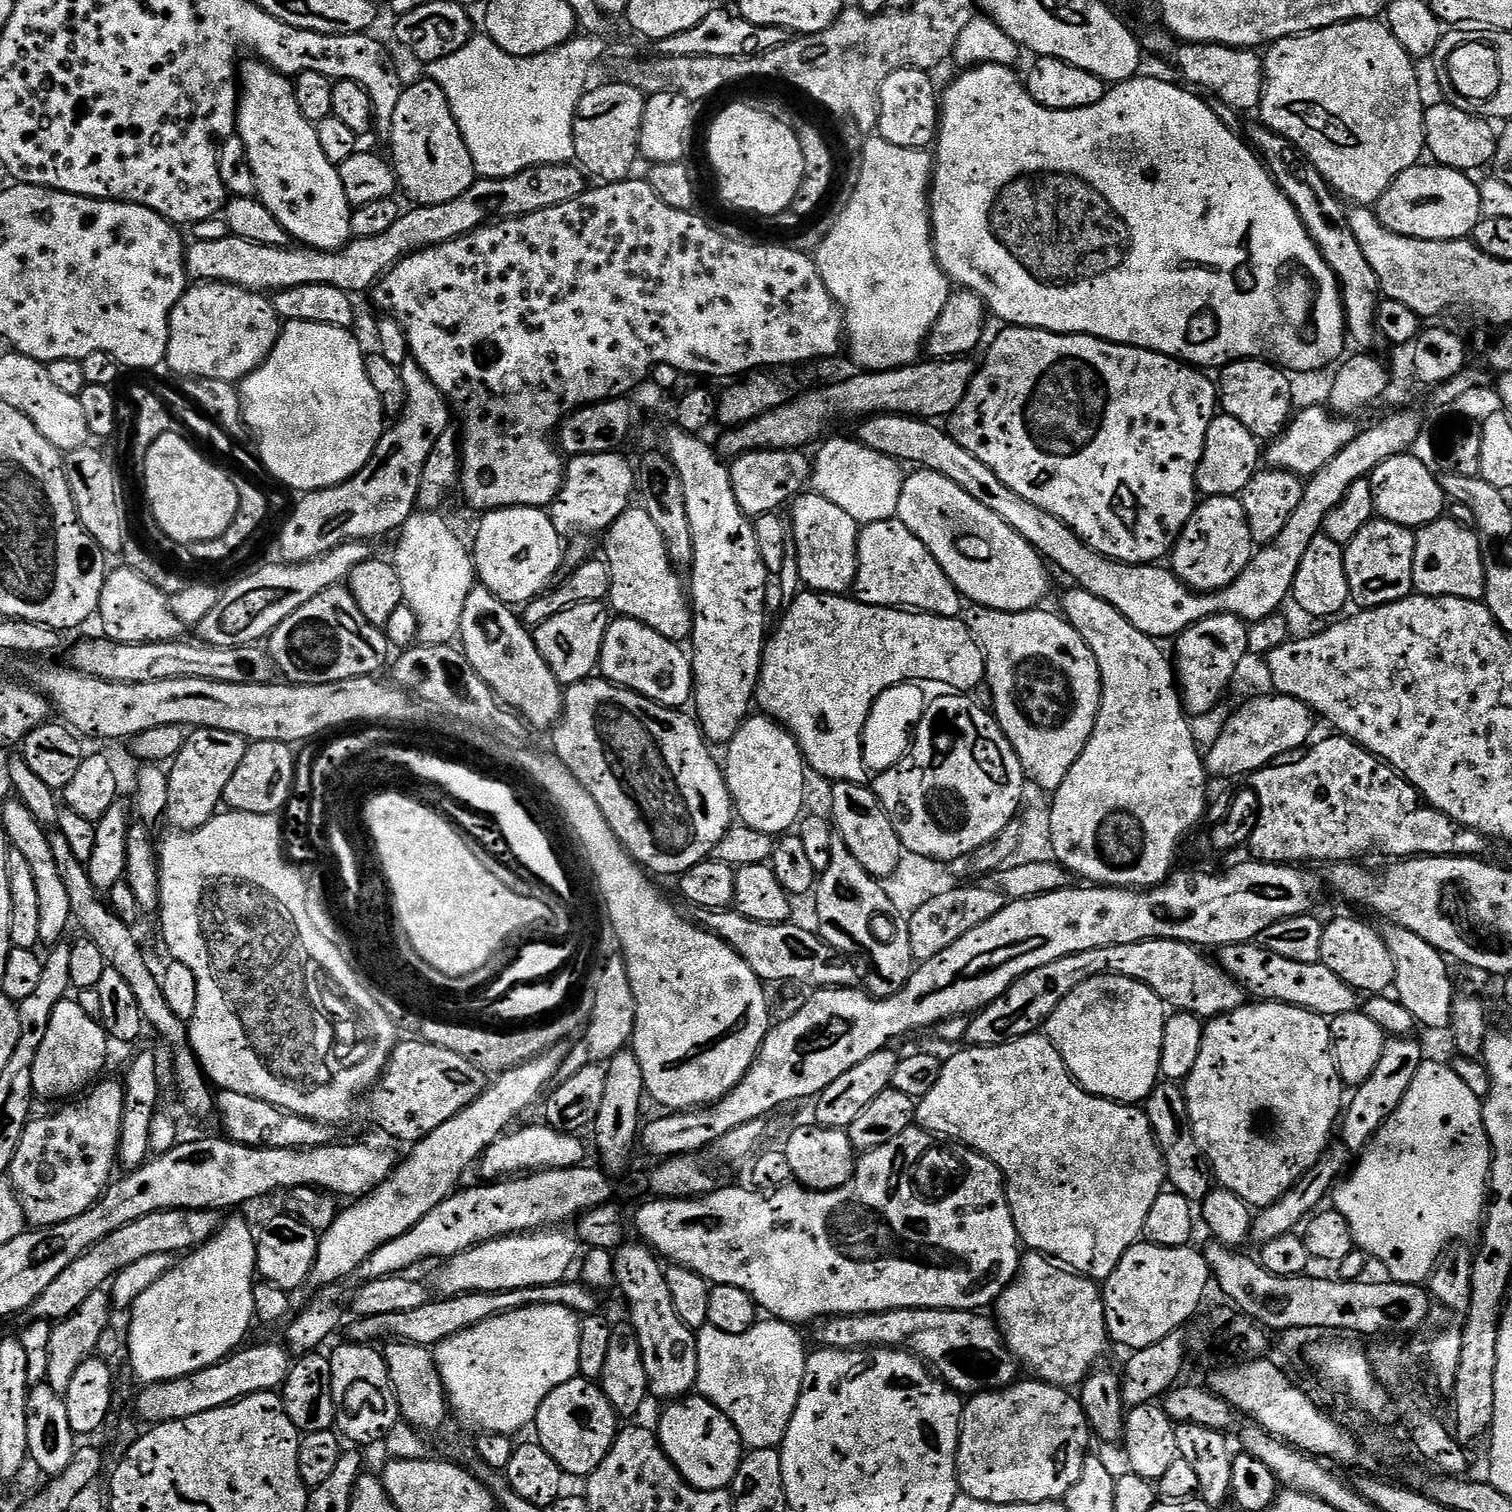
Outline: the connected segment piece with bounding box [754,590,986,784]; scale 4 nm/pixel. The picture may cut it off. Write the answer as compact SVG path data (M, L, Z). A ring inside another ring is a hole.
M811 590L801 591L784 609L786 609L784 617L781 618L776 633L773 636L771 633L767 637L764 646L764 663L760 665L760 682L756 685L754 700L763 715L771 716L773 720L783 724L796 737L796 742L804 754L805 765L818 774L824 775L830 781L845 780L851 784L862 784L869 779L870 771L863 762L863 728L866 726L867 716L870 714L875 700L886 690L886 686L890 686L895 680L937 676L940 680L955 682L962 694L971 693L979 684L985 683L984 652L980 649L980 643L973 638L970 630L964 625L963 619L950 616L931 616L929 612L913 612L903 608L879 608L863 604L844 594Z

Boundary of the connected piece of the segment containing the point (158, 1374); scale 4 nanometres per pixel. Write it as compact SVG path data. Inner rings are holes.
M232 1214L232 1216L221 1223L220 1228L216 1234L200 1247L193 1248L183 1258L177 1259L175 1264L168 1272L162 1274L160 1278L148 1289L143 1290L142 1294L131 1303L130 1311L132 1311L132 1317L128 1320L128 1360L132 1363L132 1372L141 1381L141 1385L147 1386L149 1384L164 1384L167 1380L182 1380L190 1378L198 1370L203 1368L209 1368L218 1363L219 1360L224 1360L226 1357L232 1355L241 1347L244 1335L248 1332L248 1327L254 1324L253 1310L253 1296L252 1290L258 1280L258 1273L256 1270L256 1237L254 1235L254 1228L251 1228L242 1217L236 1216L240 1214Z

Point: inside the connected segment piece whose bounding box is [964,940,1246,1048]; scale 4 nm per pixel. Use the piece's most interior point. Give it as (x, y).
(1184, 977)

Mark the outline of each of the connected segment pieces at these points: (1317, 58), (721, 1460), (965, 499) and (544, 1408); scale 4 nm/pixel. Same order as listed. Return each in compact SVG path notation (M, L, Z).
M1351 20L1345 24L1326 26L1322 30L1304 32L1301 36L1287 36L1281 40L1272 41L1267 49L1268 56L1263 57L1264 61L1264 93L1260 99L1258 109L1259 119L1270 130L1282 134L1294 147L1300 151L1322 174L1322 178L1332 187L1333 192L1345 201L1356 206L1372 206L1382 198L1385 190L1395 182L1404 170L1419 165L1425 155L1424 146L1424 109L1426 100L1420 97L1420 80L1416 77L1417 65L1406 50L1394 38L1394 34L1388 29L1387 23L1375 20Z
M699 1394L673 1400L660 1416L658 1439L670 1462L691 1486L703 1492L727 1489L740 1465L742 1445L738 1430L711 1402Z
M916 470L913 473L913 476L912 473L905 475L896 516L923 542L926 550L930 550L930 554L938 558L938 566L946 570L946 578L954 582L961 597L972 604L981 604L1003 612L1030 612L1039 609L1048 592L1048 572L1050 573L1044 557L1034 551L1026 538L1006 526L1006 522L1002 522L1002 518L998 518L994 510L986 510L982 502L974 502L974 498L970 498L970 494L962 490L962 486L954 486L950 478L927 470Z
M577 1378L570 1382L562 1382L542 1402L534 1421L535 1439L558 1462L565 1477L591 1476L598 1466L602 1466L602 1458L612 1449L618 1435L618 1417L614 1406L606 1398L604 1389L595 1380Z

